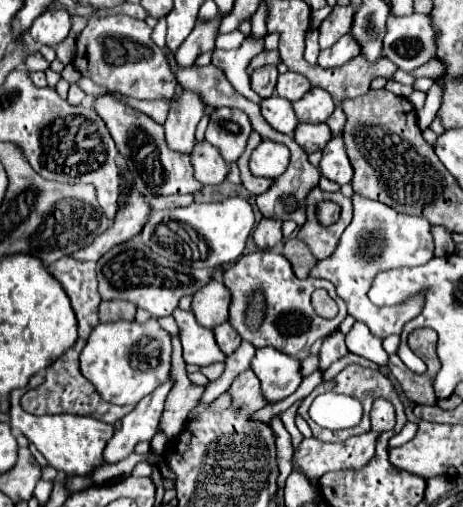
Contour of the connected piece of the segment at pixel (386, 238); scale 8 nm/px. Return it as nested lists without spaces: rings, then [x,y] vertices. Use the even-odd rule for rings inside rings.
[[[353,193],[351,201],[353,221],[343,231],[339,245],[335,247],[335,253],[327,259],[317,261],[309,275],[315,279],[331,281],[337,287],[337,295],[347,303],[349,315],[353,315],[357,321],[363,321],[375,337],[387,339],[389,335],[401,335],[403,325],[411,321],[415,315],[419,315],[423,299],[411,299],[399,307],[377,307],[367,299],[367,291],[377,273],[397,267],[425,265],[435,257],[431,225],[423,217],[397,213],[395,209],[379,201],[361,197],[359,193]]]

